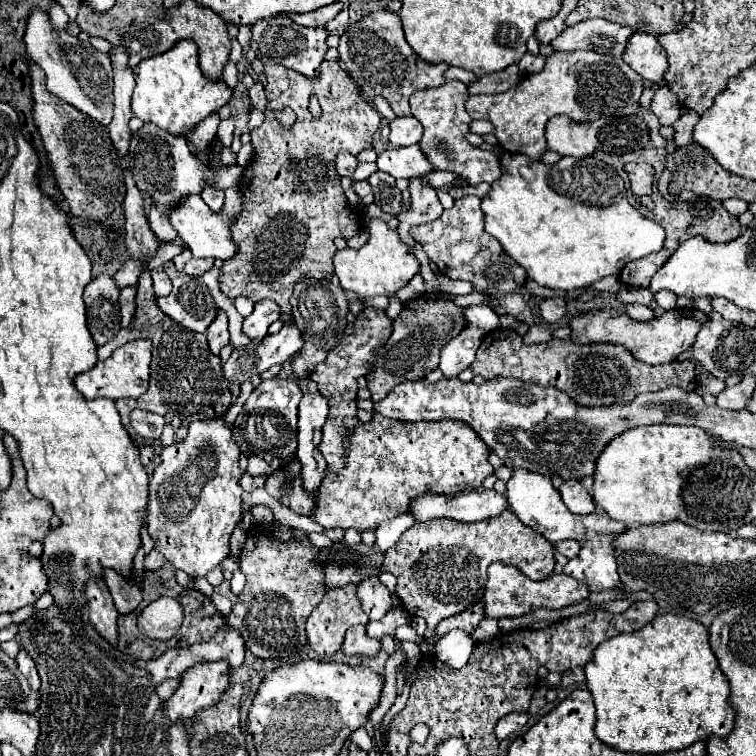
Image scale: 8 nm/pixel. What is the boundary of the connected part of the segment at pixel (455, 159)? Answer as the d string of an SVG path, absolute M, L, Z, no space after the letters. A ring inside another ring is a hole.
M446 80L440 88L416 90L416 94L412 94L410 98L410 108L412 116L418 118L420 124L424 126L424 134L418 146L432 162L434 170L448 170L458 174L454 186L466 186L466 184L476 186L480 182L492 184L502 176L500 158L494 152L480 150L478 146L472 146L466 140L466 134L470 134L470 124L472 124L472 118L464 108L466 100L468 100L468 86L460 80Z

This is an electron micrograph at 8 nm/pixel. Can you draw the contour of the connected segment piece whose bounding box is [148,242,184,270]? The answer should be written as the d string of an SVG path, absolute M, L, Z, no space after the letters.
M166 242L166 244L160 244L158 252L150 258L148 262L148 268L154 270L154 268L162 268L166 262L170 262L176 254L180 254L184 250L184 246L176 244L176 242Z

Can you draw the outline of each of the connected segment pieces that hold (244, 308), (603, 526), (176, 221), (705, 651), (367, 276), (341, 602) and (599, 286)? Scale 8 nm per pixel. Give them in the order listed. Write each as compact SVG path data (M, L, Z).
M239 296L234 300L234 305L236 307L236 310L238 313L245 318L246 316L249 316L253 309L254 309L254 304L249 298Z
M516 468L512 470L512 476L506 484L506 500L508 506L516 512L516 516L530 528L534 528L536 532L540 532L546 540L566 540L566 538L574 538L580 542L582 550L576 558L568 560L564 572L580 582L584 582L588 586L590 592L602 592L606 588L618 586L620 578L618 578L618 570L616 570L616 560L614 560L614 550L612 550L612 538L620 532L626 530L626 526L622 522L616 522L612 518L608 518L604 512L594 512L588 516L580 516L580 514L572 514L558 490L552 486L550 476L544 474L536 474L524 468Z
M230 188L230 190L226 190L226 200L224 200L222 212L212 212L198 194L190 194L190 196L184 196L180 202L176 202L168 210L168 220L196 258L228 260L232 254L236 254L236 244L230 238L230 226L238 218L240 210L242 210L242 196L240 196L238 188Z
M658 614L642 630L618 634L604 640L584 666L588 690L596 704L596 736L622 752L664 754L682 750L692 742L708 736L728 736L736 722L736 712L730 704L730 682L718 666L718 660L708 642L704 624L676 614Z
M372 218L370 238L362 248L336 250L332 260L334 260L334 274L338 276L340 286L344 290L356 292L360 298L372 298L380 294L394 296L402 286L406 286L412 280L414 274L418 274L418 266L420 266L420 262L410 252L410 248L400 240L398 232L390 230L378 218Z
M348 584L344 588L336 588L336 590L328 590L322 598L322 602L312 610L312 614L306 620L306 634L308 634L308 644L310 648L320 654L320 656L332 656L340 650L342 642L344 642L344 634L350 626L356 624L366 624L368 616L362 610L362 604L356 596L356 586Z
M607 276L606 278L602 278L602 280L595 282L594 284L592 284L592 286L589 286L587 289L595 291L597 290L598 292L607 291L615 294L616 292L618 292L621 286L622 282L618 276Z

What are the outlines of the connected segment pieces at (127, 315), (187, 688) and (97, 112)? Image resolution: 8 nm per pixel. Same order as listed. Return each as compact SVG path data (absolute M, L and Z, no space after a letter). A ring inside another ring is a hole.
M128 286L128 288L120 290L120 298L118 298L118 302L120 302L120 322L122 322L124 328L130 324L134 308L136 308L134 296L136 296L136 288L134 286Z
M200 662L182 674L178 690L164 702L170 722L192 720L198 710L216 706L228 688L228 662Z
M34 8L26 22L24 42L28 56L44 70L46 88L62 98L64 102L76 106L102 126L108 126L112 120L112 102L114 102L114 72L108 54L96 50L90 42L82 42L78 36L70 36L66 30L54 28L50 16Z

